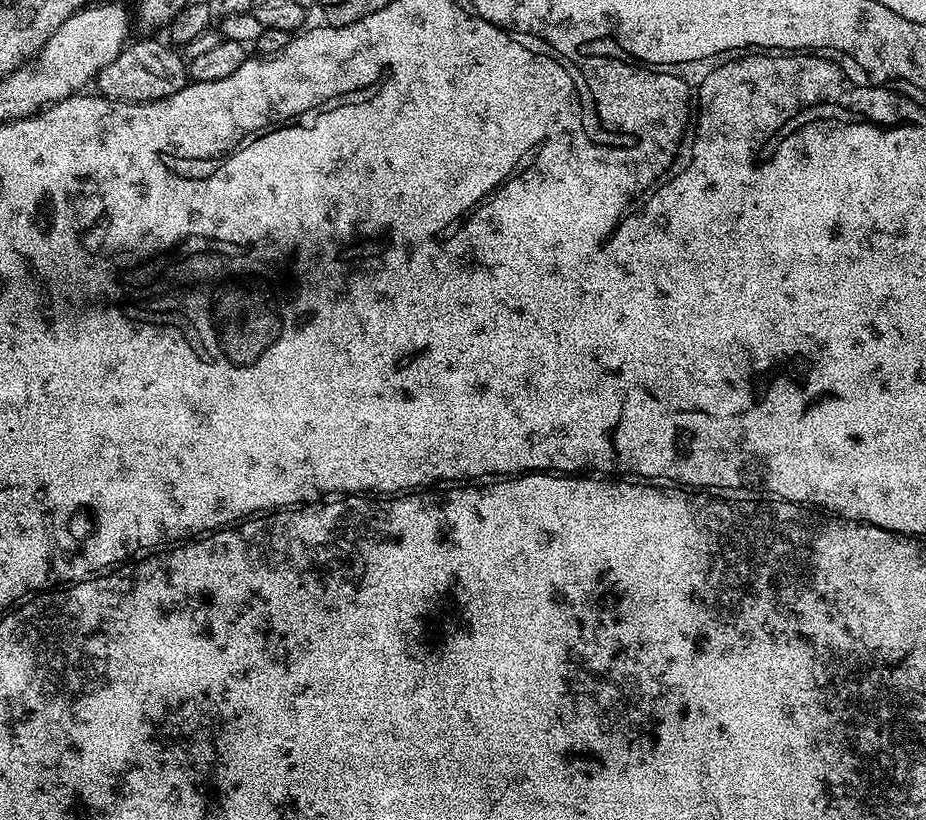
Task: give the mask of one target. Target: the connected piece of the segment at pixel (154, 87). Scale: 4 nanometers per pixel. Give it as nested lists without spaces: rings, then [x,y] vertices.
[[[156,40],[129,43],[120,51],[118,58],[110,62],[110,66],[96,73],[94,84],[95,87],[100,87],[97,88],[99,95],[106,97],[107,100],[130,100],[134,104],[141,104],[170,98],[170,94],[178,94],[178,90],[182,90],[190,83],[188,65],[185,57],[175,47],[164,44],[159,44]]]

